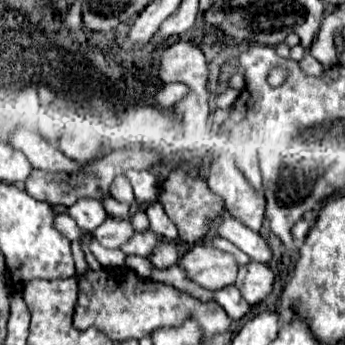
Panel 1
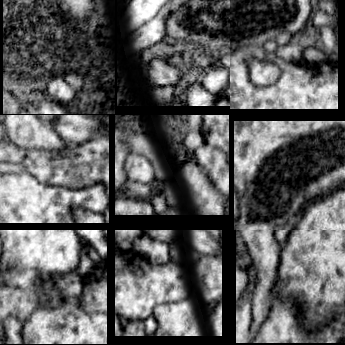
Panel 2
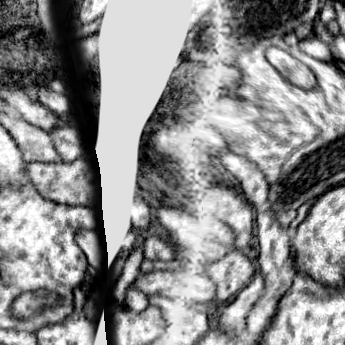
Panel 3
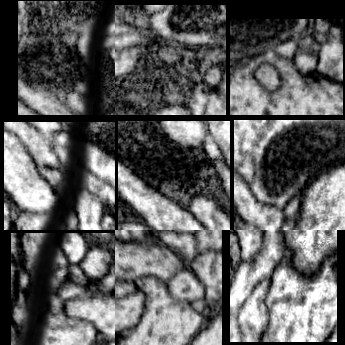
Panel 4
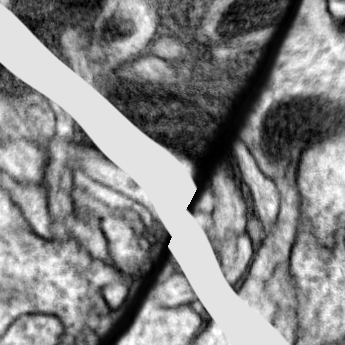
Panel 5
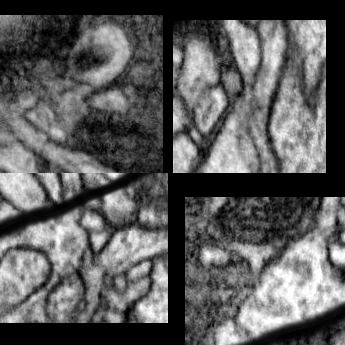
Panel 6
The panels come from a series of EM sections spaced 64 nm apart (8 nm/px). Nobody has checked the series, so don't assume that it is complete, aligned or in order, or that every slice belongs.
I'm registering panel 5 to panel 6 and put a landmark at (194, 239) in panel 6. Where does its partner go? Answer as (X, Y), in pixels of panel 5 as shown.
(203, 41)

